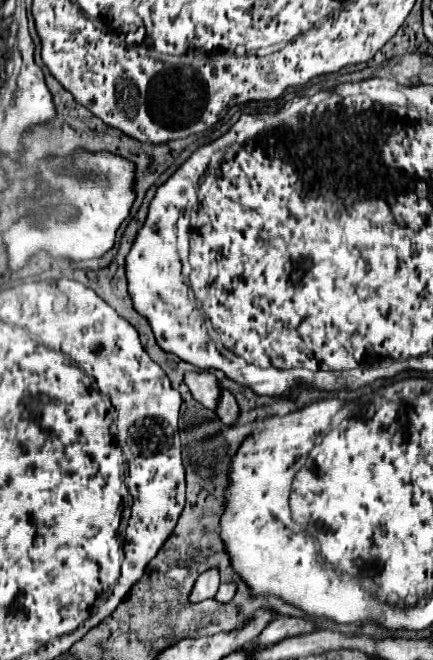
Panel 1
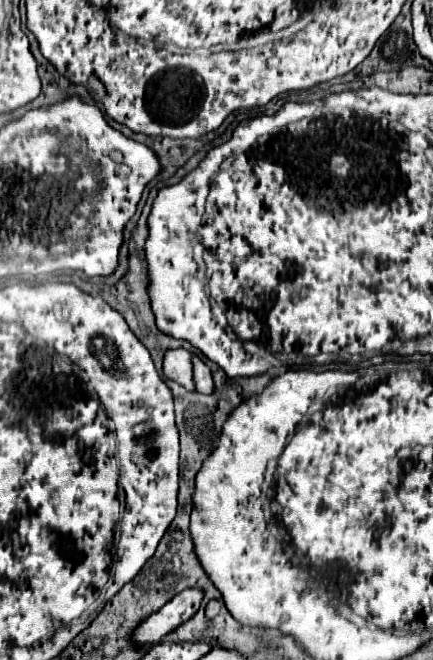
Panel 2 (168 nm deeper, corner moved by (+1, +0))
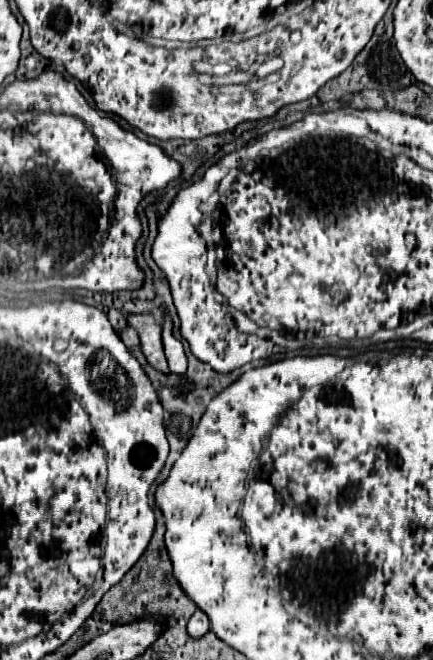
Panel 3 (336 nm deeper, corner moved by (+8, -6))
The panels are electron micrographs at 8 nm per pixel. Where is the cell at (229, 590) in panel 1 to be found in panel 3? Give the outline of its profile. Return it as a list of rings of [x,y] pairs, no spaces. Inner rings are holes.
[[[197,610],[197,612],[191,616],[191,620],[189,620],[189,624],[187,624],[187,632],[189,632],[191,638],[201,638],[203,634],[209,632],[209,620],[207,620],[207,616],[205,616],[201,610]]]

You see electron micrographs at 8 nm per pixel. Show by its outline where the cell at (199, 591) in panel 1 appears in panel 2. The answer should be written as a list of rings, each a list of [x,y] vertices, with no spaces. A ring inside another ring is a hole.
[[[188,588],[180,594],[176,594],[164,608],[160,608],[156,614],[146,618],[136,630],[134,630],[134,644],[156,644],[160,638],[168,632],[172,632],[178,624],[186,622],[190,616],[196,614],[200,608],[200,602],[204,598],[204,592],[200,588]]]

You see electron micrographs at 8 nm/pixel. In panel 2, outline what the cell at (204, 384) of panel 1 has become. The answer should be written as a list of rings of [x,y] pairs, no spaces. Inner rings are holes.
[[[168,350],[164,358],[164,374],[166,378],[182,384],[186,390],[194,392],[194,366],[192,358],[186,350]]]

